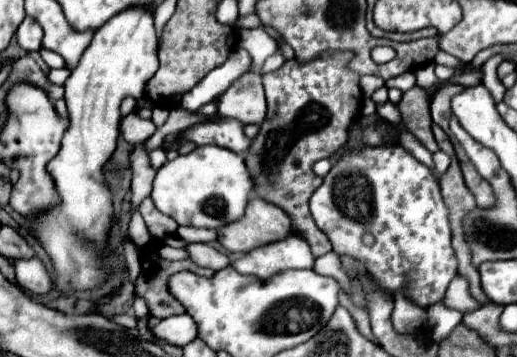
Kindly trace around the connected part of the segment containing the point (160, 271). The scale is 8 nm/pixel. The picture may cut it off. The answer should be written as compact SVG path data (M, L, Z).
M149 249L149 255L153 255L151 267L145 267L145 253L143 253L141 275L137 277L135 295L141 295L147 301L147 305L149 305L149 313L153 317L159 317L159 319L185 313L183 305L175 303L175 297L171 297L169 287L167 287L167 281L169 281L169 277L173 273L191 271L191 273L203 275L203 277L211 277L215 273L211 269L195 265L189 259L185 259L185 261L163 261L163 259L159 259L155 255L153 249Z

